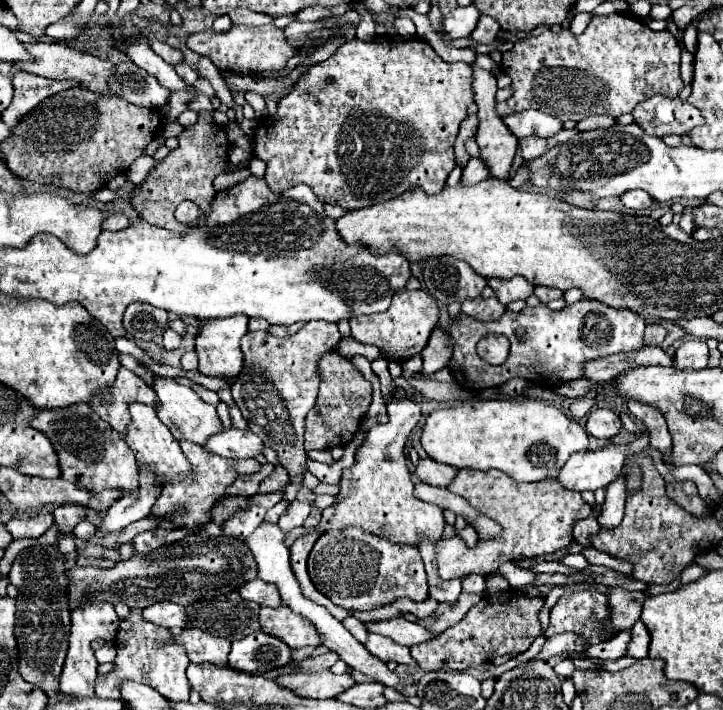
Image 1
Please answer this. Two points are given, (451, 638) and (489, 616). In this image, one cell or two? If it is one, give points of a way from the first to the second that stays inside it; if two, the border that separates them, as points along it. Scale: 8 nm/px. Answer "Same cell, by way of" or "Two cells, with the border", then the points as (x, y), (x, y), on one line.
Same cell, by way of (468, 628)

